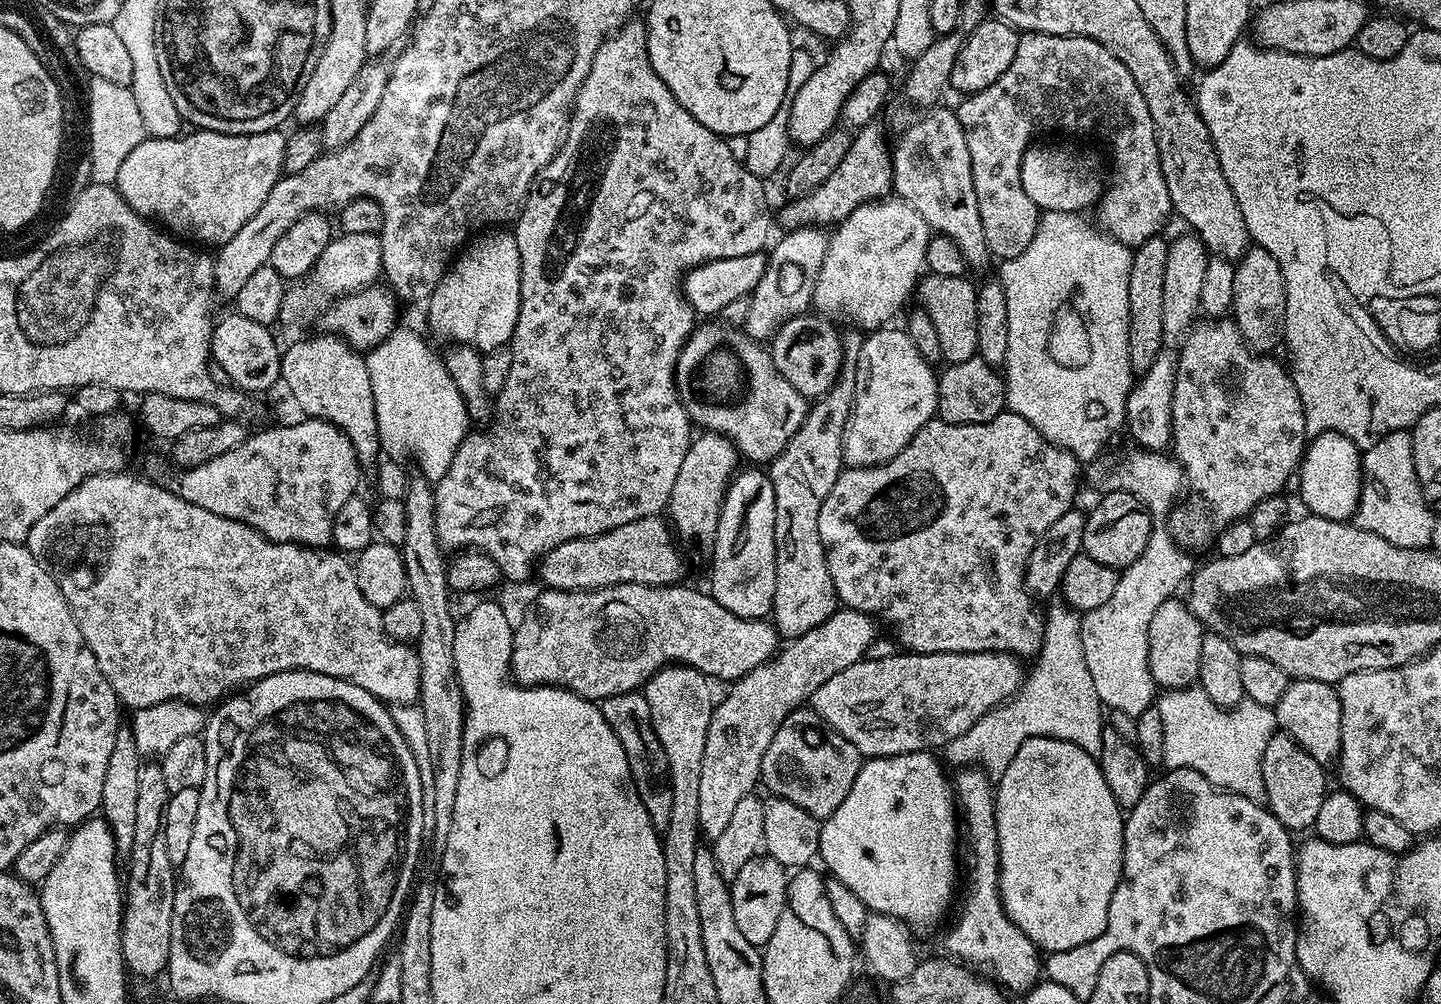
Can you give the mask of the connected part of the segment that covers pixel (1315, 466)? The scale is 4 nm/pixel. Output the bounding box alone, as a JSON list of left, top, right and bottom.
[1300,433,1362,522]

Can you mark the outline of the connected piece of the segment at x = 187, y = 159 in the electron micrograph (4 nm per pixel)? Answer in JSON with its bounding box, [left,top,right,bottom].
[114,130,287,246]

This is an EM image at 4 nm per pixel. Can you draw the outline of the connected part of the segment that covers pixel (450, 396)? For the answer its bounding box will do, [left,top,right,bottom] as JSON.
[367,327,470,478]

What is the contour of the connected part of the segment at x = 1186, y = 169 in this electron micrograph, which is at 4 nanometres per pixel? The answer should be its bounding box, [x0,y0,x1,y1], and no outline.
[1159,146,1250,261]

